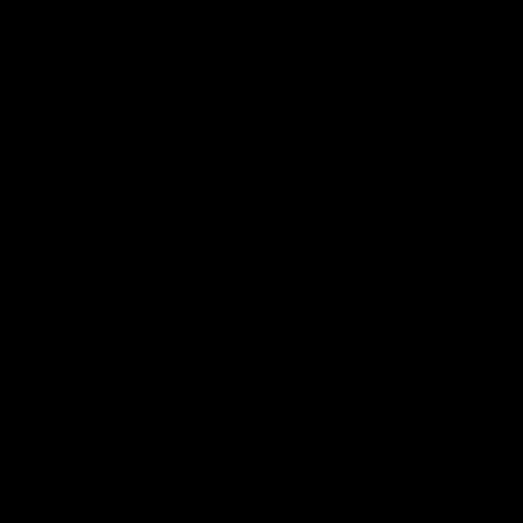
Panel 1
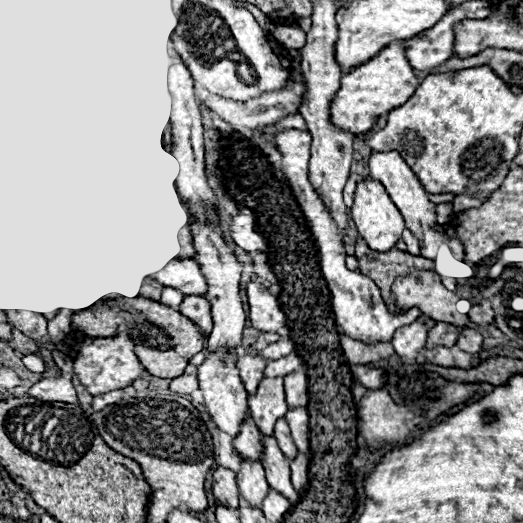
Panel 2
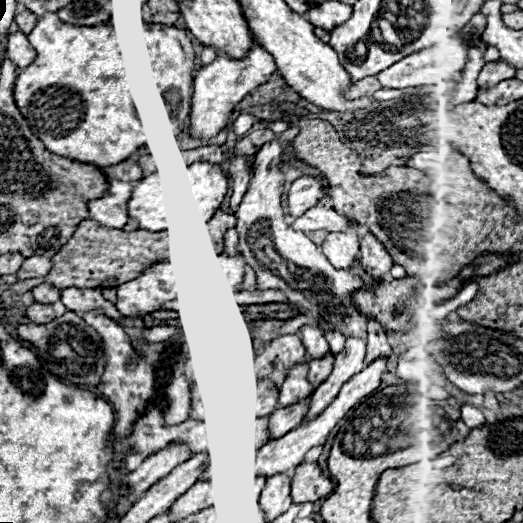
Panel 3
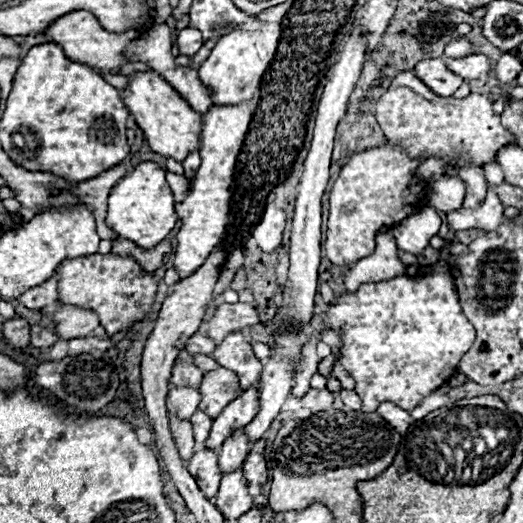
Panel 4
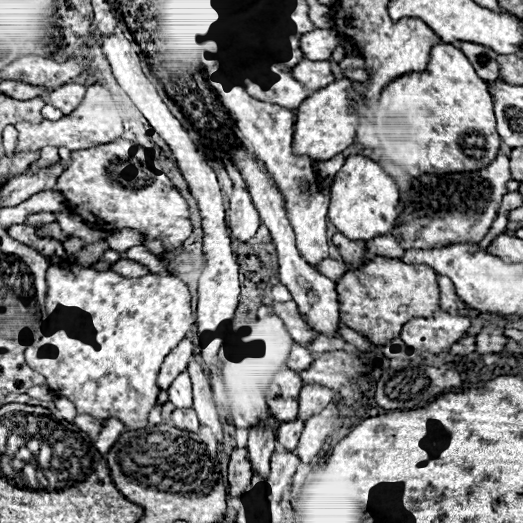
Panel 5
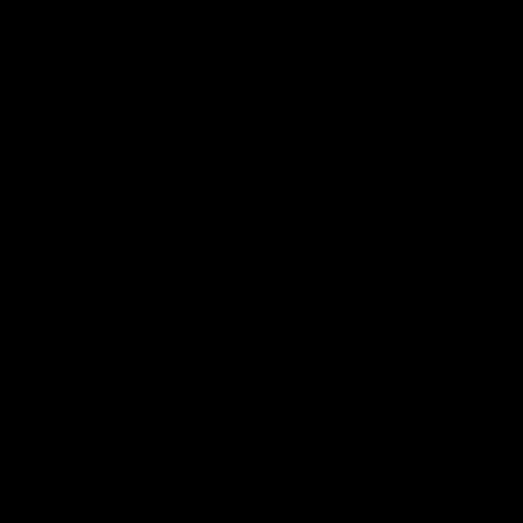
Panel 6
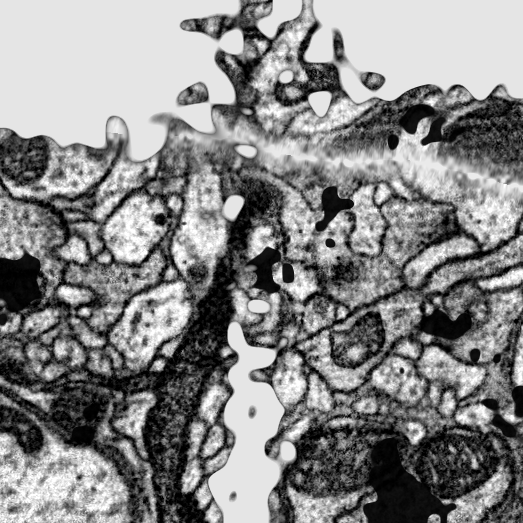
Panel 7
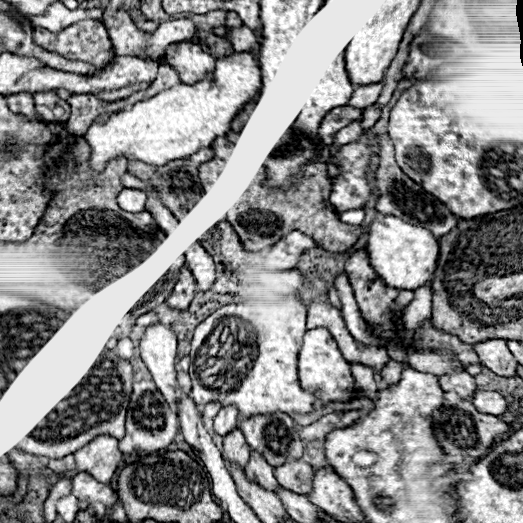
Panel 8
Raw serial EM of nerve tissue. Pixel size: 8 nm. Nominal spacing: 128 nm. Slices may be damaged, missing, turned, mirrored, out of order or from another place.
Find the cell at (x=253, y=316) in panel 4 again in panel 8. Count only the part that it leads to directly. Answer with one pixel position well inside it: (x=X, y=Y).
(x=201, y=265)

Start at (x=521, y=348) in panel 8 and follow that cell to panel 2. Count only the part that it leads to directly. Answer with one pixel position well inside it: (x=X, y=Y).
(x=480, y=314)

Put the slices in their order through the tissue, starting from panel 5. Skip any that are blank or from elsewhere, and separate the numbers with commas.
5, 4, 2, 7, 3, 8

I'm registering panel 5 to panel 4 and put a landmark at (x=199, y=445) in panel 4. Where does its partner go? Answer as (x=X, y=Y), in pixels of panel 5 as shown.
(x=291, y=458)

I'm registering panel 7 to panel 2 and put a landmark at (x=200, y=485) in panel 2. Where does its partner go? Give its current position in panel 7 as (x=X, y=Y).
(x=295, y=512)

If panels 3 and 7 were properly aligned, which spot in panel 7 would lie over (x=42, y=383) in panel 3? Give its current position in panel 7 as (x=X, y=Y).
(x=38, y=450)

